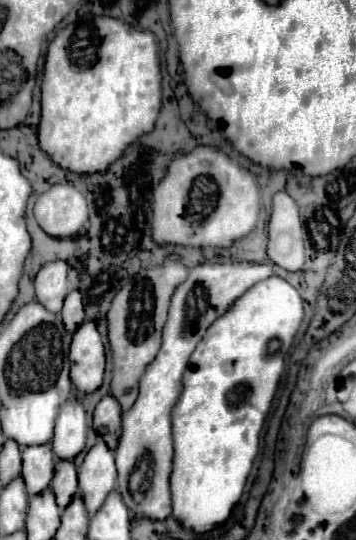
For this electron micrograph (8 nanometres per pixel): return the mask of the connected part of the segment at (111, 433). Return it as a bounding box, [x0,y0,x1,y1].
[93,395,121,449]

